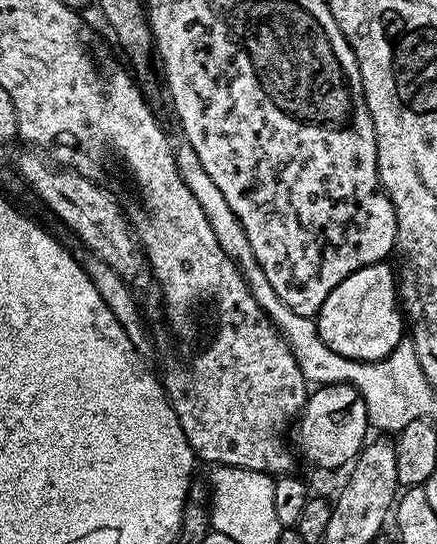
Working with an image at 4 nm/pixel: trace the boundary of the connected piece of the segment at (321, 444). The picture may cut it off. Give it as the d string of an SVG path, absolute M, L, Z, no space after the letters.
M324 384L316 387L308 395L307 405L297 417L299 429L295 436L299 439L298 451L311 464L319 468L343 468L354 461L368 443L369 425L367 411L361 394L351 384Z

